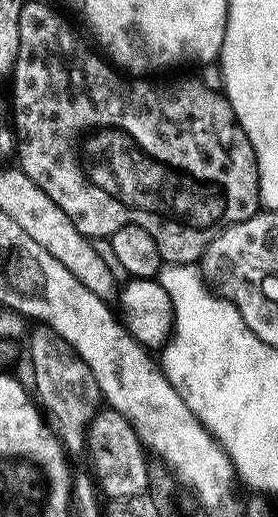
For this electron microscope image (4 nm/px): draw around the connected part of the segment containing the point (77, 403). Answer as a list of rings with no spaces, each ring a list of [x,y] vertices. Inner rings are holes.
[[[42,327],[31,337],[31,365],[35,368],[35,389],[42,408],[51,412],[54,428],[68,454],[82,454],[87,430],[101,403],[101,394],[86,363],[75,353],[65,338],[50,327]]]

